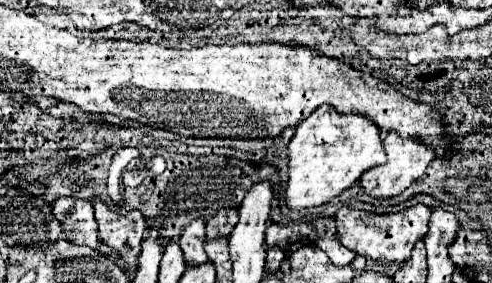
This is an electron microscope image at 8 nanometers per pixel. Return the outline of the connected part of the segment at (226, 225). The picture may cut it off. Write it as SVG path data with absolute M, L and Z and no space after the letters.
M222 209L218 215L214 215L212 219L206 221L206 239L218 239L218 237L230 237L232 229L238 223L238 213L234 209Z

